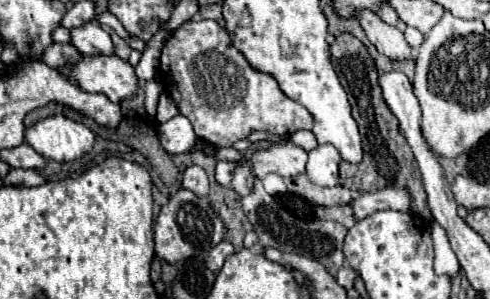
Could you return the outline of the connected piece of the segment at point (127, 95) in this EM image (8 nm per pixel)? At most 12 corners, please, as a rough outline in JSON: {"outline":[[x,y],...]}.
{"outline":[[117,55],[83,57],[61,73],[113,103],[133,99],[135,69]]}

